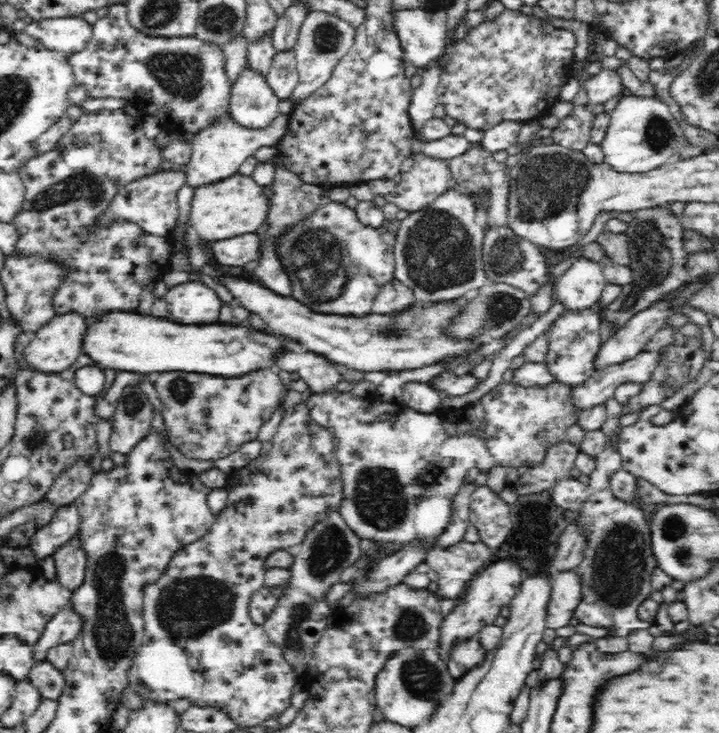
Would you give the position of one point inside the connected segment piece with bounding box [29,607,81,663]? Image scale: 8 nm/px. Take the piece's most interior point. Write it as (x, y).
(60, 629)

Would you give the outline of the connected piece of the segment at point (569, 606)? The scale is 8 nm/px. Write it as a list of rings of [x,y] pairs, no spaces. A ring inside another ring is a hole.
[[[575,571],[557,572],[551,585],[547,628],[558,629],[570,625],[574,608],[581,598],[579,576]]]

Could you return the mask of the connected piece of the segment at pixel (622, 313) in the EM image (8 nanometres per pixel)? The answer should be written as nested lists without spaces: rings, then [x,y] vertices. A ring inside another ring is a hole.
[[[652,208],[650,212],[634,212],[635,218],[629,222],[629,227],[625,235],[629,238],[628,257],[630,262],[627,264],[631,270],[629,287],[620,290],[620,296],[609,306],[607,316],[619,322],[620,326],[630,320],[634,312],[650,306],[652,302],[664,298],[678,289],[689,280],[690,274],[684,268],[686,262],[685,250],[685,228],[681,223],[678,224],[677,215],[666,214],[660,208]]]

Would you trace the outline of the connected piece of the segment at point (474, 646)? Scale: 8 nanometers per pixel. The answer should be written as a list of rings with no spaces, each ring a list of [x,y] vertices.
[[[476,635],[470,638],[456,639],[456,642],[450,644],[446,651],[448,651],[446,661],[450,674],[456,680],[478,666],[485,659],[486,654]]]

